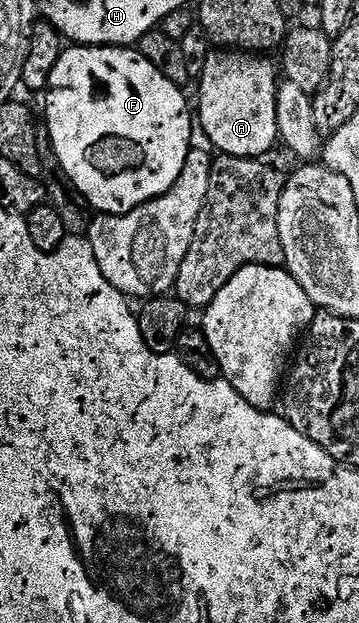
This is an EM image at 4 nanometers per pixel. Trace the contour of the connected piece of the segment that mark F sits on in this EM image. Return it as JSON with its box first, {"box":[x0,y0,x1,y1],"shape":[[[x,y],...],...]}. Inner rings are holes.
{"box":[44,45,196,215],"shape":[[[70,45],[67,46],[67,48],[67,51],[55,61],[54,68],[52,68],[50,71],[50,92],[48,92],[46,95],[46,127],[44,123],[44,131],[45,134],[46,131],[48,134],[50,134],[50,143],[52,146],[54,146],[54,155],[56,158],[58,158],[58,163],[60,166],[62,166],[63,173],[70,178],[71,185],[74,186],[75,189],[78,190],[79,193],[82,194],[83,197],[95,207],[93,209],[95,212],[104,215],[127,215],[132,209],[136,209],[140,205],[144,205],[153,199],[159,199],[159,197],[162,195],[167,195],[167,193],[169,193],[169,191],[172,189],[172,185],[176,185],[176,181],[184,169],[184,161],[188,161],[188,153],[192,149],[190,138],[193,137],[194,131],[196,135],[196,123],[192,118],[192,107],[191,104],[190,107],[188,104],[186,104],[186,99],[184,96],[182,96],[185,95],[183,88],[172,85],[172,81],[168,81],[168,77],[164,77],[164,73],[160,73],[160,69],[156,69],[156,65],[152,65],[152,61],[148,61],[144,56],[142,56],[142,52],[137,49],[131,49],[130,47],[84,47],[81,45]]]}

